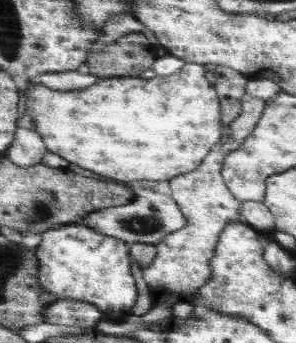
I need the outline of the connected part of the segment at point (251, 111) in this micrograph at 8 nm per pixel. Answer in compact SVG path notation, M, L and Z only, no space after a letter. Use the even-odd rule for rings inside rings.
M246 94L242 99L239 117L223 131L223 137L213 145L201 165L195 171L169 181L172 191L171 199L177 203L187 224L183 229L165 236L154 244L156 257L149 266L142 268L143 279L151 291L153 306L167 303L173 307L182 302L193 305L192 297L197 294L197 290L206 285L205 281L209 281L211 277L209 259L215 253L217 241L221 238L225 224L235 220L239 213L239 203L235 201L235 196L229 191L221 177L223 160L251 135L265 107L267 107L265 100Z

